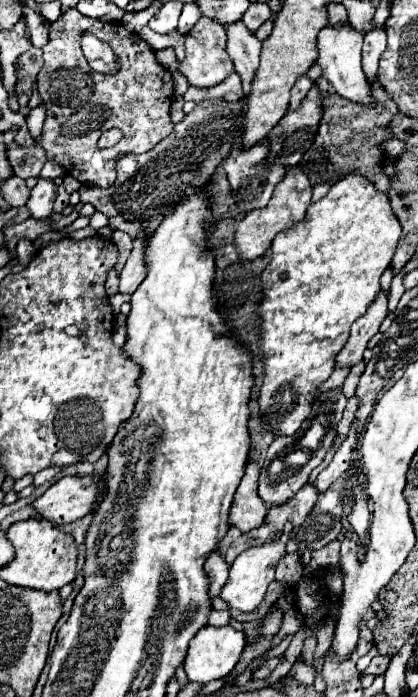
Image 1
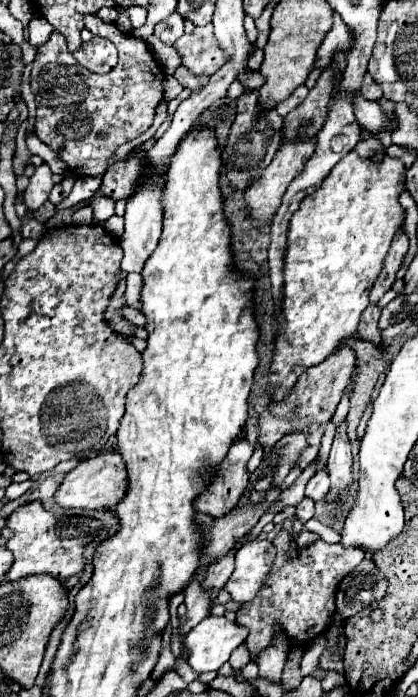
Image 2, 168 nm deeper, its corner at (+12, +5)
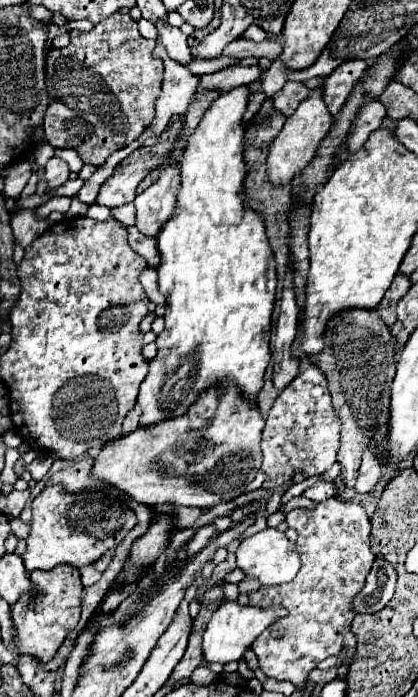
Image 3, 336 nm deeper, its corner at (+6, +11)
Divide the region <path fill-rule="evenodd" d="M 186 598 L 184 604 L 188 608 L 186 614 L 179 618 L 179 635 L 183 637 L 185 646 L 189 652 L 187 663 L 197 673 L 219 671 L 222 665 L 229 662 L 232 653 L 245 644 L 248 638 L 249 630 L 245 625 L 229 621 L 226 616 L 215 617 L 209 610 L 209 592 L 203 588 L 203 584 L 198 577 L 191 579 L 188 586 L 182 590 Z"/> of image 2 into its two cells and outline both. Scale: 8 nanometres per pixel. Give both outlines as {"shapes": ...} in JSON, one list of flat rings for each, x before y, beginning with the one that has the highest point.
{"shapes":[[[198,577,191,579,188,586,182,590,186,598,184,604,188,608,186,614,179,618,179,635,183,638,189,631,202,622,202,619,208,617,209,610,209,592,203,588,203,584]],[[226,616,208,617,184,636,189,652,187,663,197,673,219,671,229,662,232,653,245,644,249,630,245,625,229,621]]]}

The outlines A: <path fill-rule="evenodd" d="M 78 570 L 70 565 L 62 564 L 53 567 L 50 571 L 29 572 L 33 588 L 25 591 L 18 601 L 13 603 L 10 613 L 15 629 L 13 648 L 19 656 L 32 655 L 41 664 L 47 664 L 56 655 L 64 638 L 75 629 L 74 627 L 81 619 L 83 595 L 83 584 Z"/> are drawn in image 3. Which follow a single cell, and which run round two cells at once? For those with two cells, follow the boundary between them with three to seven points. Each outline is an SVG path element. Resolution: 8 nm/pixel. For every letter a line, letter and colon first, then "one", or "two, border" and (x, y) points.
A: one

